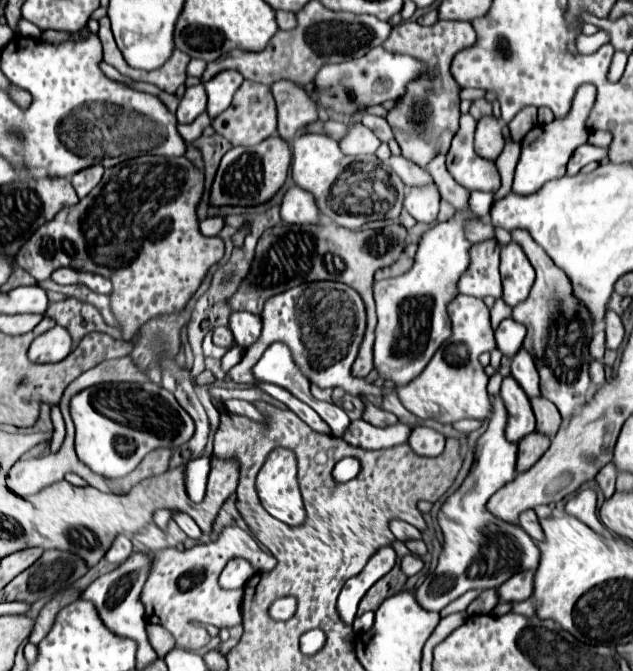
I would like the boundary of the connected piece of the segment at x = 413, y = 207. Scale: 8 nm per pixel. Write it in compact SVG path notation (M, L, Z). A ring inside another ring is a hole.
M426 185L426 187L412 187L410 193L406 195L406 209L408 213L420 221L420 223L434 223L438 215L438 203L440 195L436 185Z

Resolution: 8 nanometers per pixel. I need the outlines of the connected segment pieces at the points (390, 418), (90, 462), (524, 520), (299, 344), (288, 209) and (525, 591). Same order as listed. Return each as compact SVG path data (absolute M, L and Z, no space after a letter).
M362 401L366 407L364 407L362 419L368 423L372 423L374 427L388 427L388 425L396 425L398 419L392 413L383 410L380 407L375 407L368 401Z
M112 383L84 389L71 399L70 415L76 427L78 459L106 479L130 475L146 453L160 447L176 449L194 433L190 415L170 391L154 383Z
M526 511L520 515L520 527L534 539L534 541L542 541L544 535L542 535L542 527L540 527L540 521L536 517L534 511Z
M314 281L292 287L280 295L270 297L260 319L262 335L244 353L241 362L229 371L227 376L232 380L233 376L239 379L243 374L240 365L246 367L243 370L247 374L252 369L247 367L253 367L258 362L268 345L272 345L274 341L282 341L288 343L294 363L310 379L312 385L318 385L320 389L340 385L346 393L350 393L350 389L358 383L358 379L350 375L350 369L364 337L366 309L362 297L352 287L338 281Z
M292 187L284 195L280 213L282 213L282 221L290 225L318 225L320 223L320 213L314 203L314 197L300 187Z
M520 571L498 589L500 601L518 603L534 595L534 571Z

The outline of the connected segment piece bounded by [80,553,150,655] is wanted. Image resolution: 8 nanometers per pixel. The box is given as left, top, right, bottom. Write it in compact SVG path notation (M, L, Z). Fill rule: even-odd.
M134 553L118 569L102 575L94 583L90 583L90 587L80 595L80 599L86 599L86 601L94 603L102 623L110 631L114 631L116 635L134 639L140 645L140 655L148 655L148 651L150 651L150 643L148 643L148 637L146 637L144 607L140 603L140 593L142 593L146 577L148 577L148 571L150 571L150 555Z

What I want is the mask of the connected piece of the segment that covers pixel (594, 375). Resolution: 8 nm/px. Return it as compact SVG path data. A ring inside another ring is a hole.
M594 359L590 363L590 379L592 379L594 387L600 387L604 383L604 365L602 365L602 361Z

